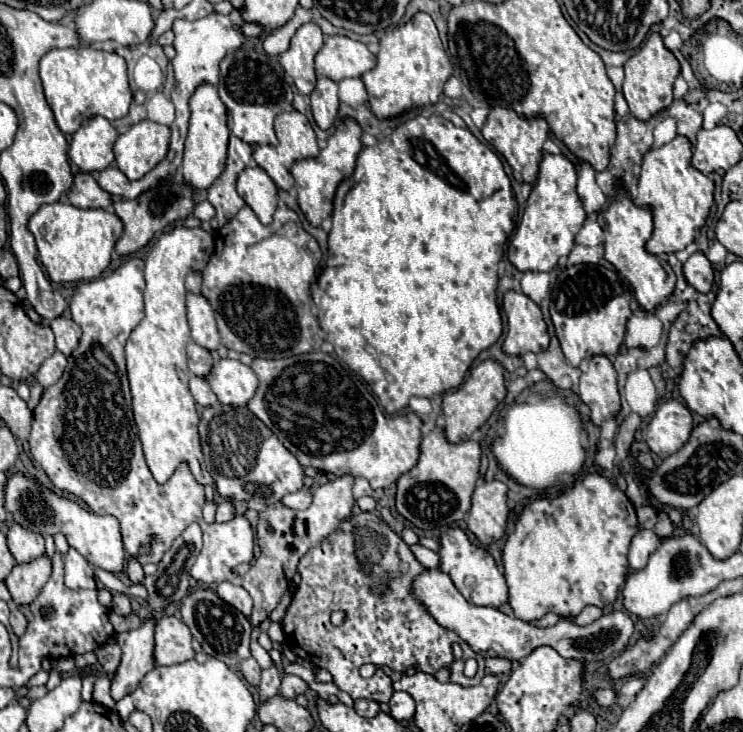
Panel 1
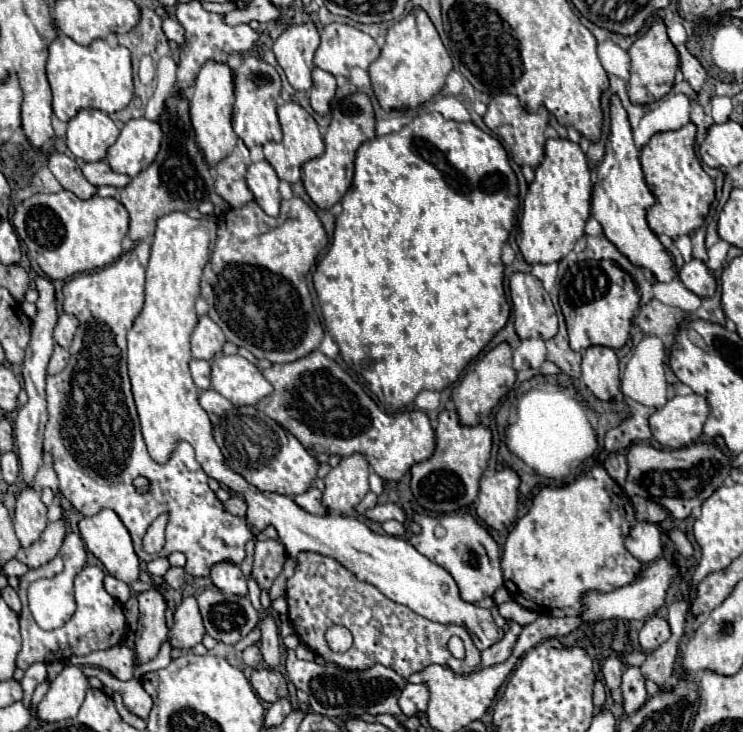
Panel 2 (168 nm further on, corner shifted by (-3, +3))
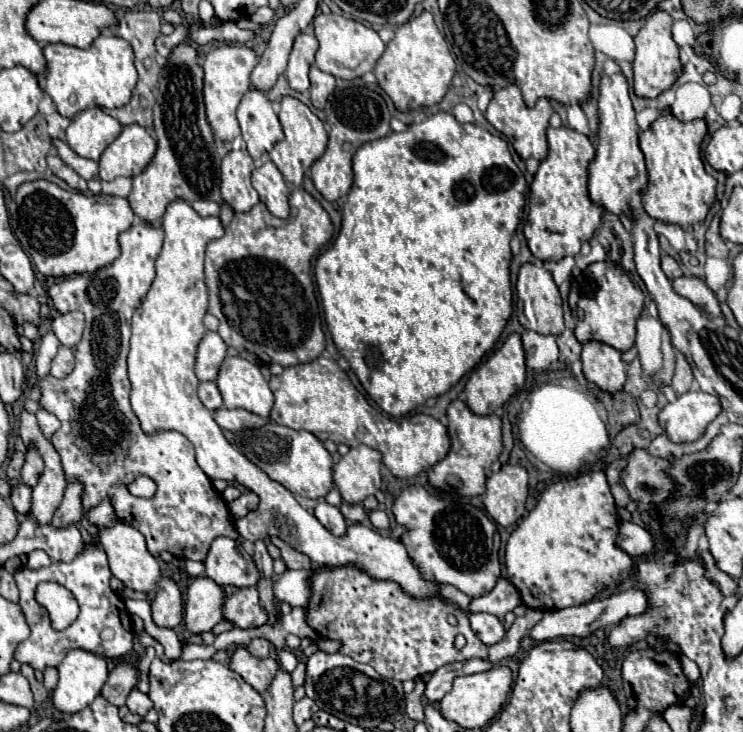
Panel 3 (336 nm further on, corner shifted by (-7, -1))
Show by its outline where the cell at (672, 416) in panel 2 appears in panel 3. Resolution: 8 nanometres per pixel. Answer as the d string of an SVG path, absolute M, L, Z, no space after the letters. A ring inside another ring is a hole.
M686 391L674 403L668 403L658 419L664 433L674 441L696 441L720 413L718 395L704 391Z

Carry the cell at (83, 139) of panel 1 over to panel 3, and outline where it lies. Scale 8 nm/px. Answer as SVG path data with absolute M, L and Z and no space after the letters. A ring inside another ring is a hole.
M92 107L80 111L66 129L66 143L80 157L98 161L100 153L120 135L122 125L104 109Z

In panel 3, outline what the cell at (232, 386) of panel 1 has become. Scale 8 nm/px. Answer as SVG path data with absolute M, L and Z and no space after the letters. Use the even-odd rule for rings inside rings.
M226 357L216 385L222 393L224 407L248 409L260 417L270 417L274 395L254 363L242 357Z

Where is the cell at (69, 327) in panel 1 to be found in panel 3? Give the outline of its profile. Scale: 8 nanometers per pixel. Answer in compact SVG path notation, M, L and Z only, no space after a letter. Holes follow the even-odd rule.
M80 311L56 315L52 321L52 331L62 345L74 347L84 331L84 315Z

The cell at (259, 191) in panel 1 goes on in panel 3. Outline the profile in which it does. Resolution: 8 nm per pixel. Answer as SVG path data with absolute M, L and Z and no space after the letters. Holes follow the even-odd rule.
M266 161L262 167L254 169L252 185L260 195L260 201L268 207L274 217L286 219L290 215L288 209L288 187L282 179L282 173L272 161Z

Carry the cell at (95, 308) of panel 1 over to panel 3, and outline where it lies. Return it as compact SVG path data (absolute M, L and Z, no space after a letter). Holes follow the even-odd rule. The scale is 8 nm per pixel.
M138 221L118 235L122 253L114 263L92 275L68 277L48 287L48 297L60 313L84 313L86 329L80 343L72 347L76 357L74 371L64 379L46 375L40 381L40 405L60 421L60 429L52 435L52 443L62 457L66 479L84 481L86 511L112 493L116 517L146 537L152 555L158 557L158 553L168 551L178 559L204 561L204 553L208 553L208 545L216 537L242 541L236 533L228 505L220 501L218 493L212 489L212 481L198 467L194 445L176 431L146 435L130 407L130 381L126 373L130 319L152 285L154 261L160 255L162 239L162 227ZM72 433L76 433L76 441ZM84 449L92 453L92 457ZM124 449L128 449L126 457ZM100 465L108 465L108 471ZM138 475L146 475L156 483L158 489L152 499L134 497L126 489Z

